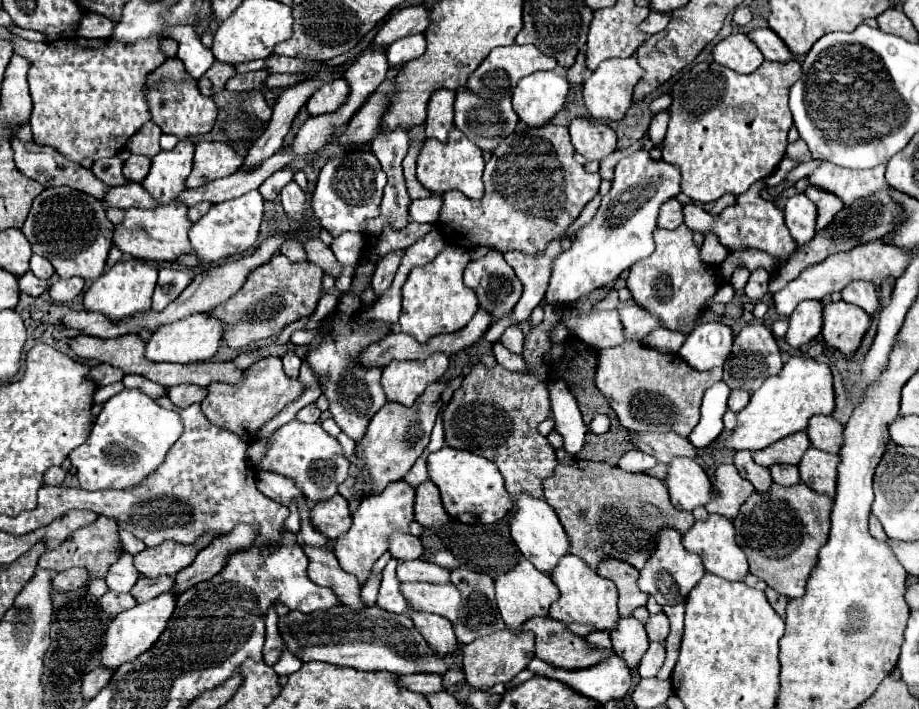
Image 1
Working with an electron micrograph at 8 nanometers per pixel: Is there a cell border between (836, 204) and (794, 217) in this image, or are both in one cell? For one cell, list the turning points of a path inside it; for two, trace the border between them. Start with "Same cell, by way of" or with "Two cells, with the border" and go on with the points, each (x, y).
Two cells, with the border (803, 194), (805, 194), (805, 196), (807, 196), (809, 200), (812, 200), (816, 204), (818, 210), (818, 216), (816, 221), (816, 233)

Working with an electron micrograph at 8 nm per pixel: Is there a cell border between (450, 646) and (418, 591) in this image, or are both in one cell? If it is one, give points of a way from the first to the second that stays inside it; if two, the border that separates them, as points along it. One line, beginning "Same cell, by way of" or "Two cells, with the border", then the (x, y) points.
Two cells, with the border (409, 609), (416, 610), (417, 612), (428, 612), (431, 614), (438, 614), (443, 618), (447, 618), (447, 620), (451, 621), (452, 623)

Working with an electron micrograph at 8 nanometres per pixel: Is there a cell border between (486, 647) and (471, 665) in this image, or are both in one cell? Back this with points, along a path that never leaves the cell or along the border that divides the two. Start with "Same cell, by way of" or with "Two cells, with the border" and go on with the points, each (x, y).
Same cell, by way of (480, 658)

